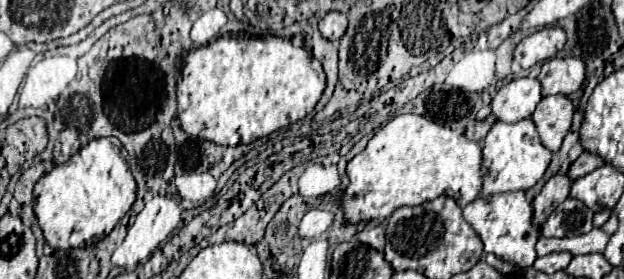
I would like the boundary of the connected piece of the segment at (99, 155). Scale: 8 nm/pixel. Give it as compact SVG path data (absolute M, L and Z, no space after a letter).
M102 137L90 141L50 173L44 173L34 187L34 195L34 213L46 243L52 249L74 249L114 229L136 199L136 181L120 141L116 137Z

